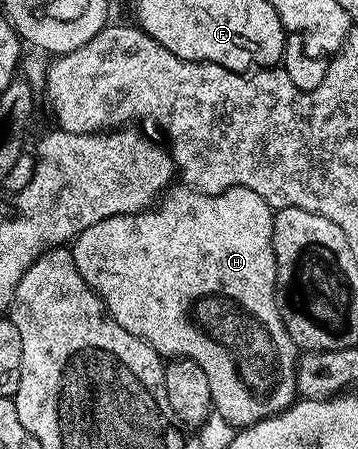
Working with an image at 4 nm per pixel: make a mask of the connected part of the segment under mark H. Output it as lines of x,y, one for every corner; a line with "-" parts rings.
239,185
226,193
217,193
215,197
197,191
185,192
178,193
175,197
167,196
161,202
162,209
155,208
153,211
141,213
119,213
117,217
109,217
88,227
72,242
74,262
80,275
88,283
88,287
92,287
98,292
98,298
106,304
106,312
112,319
116,319
116,323
120,323
120,327
124,327
124,331
147,341
163,358
194,360
204,369
205,374
208,375
211,398
214,400
217,416
223,417
229,425
235,427
255,425
264,419
283,413
294,404
299,396
298,359
300,350
284,327
284,319
278,306
276,292
278,276
276,275
276,255
272,247
275,210
271,209
269,203
264,199
260,199
260,195
256,195
256,191
248,191

